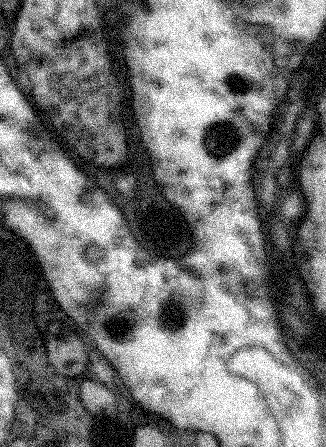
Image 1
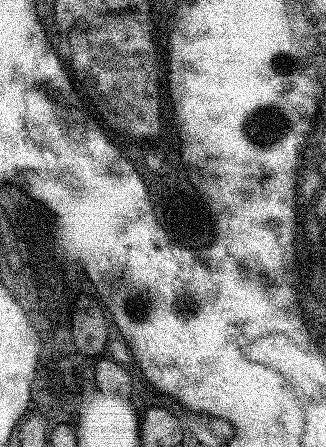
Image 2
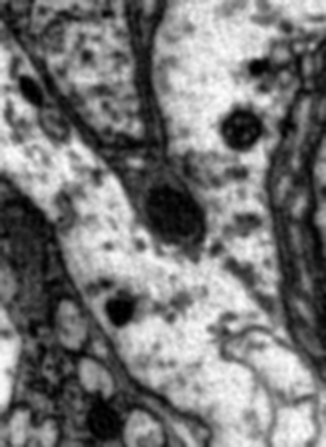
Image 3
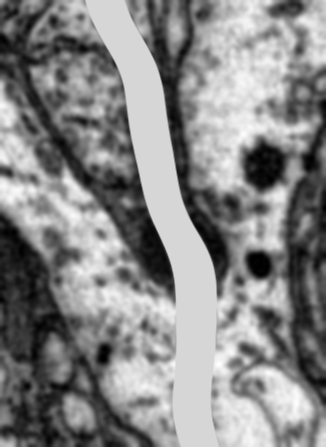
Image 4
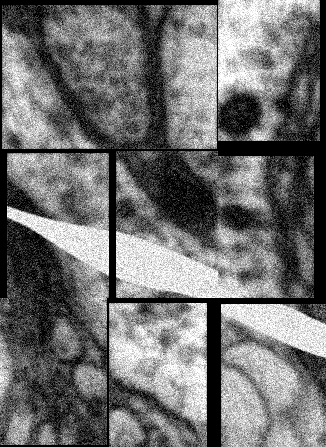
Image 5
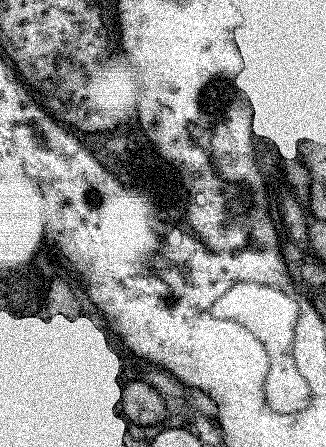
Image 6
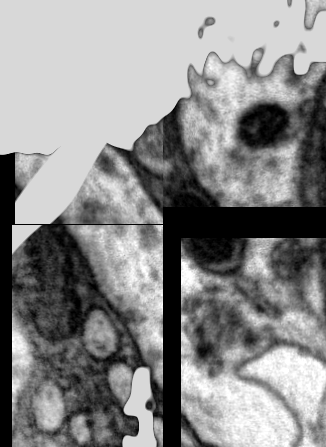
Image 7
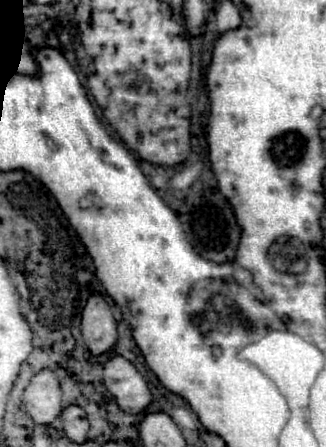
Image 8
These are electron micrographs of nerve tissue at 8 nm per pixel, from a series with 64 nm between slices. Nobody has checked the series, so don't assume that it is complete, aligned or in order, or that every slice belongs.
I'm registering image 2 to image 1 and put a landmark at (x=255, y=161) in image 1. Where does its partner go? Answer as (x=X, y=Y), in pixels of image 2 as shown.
(x=301, y=149)

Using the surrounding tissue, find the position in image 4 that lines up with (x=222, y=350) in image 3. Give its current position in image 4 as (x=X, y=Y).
(x=235, y=385)

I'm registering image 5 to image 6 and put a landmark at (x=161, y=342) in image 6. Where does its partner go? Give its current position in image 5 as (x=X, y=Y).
(x=150, y=374)

